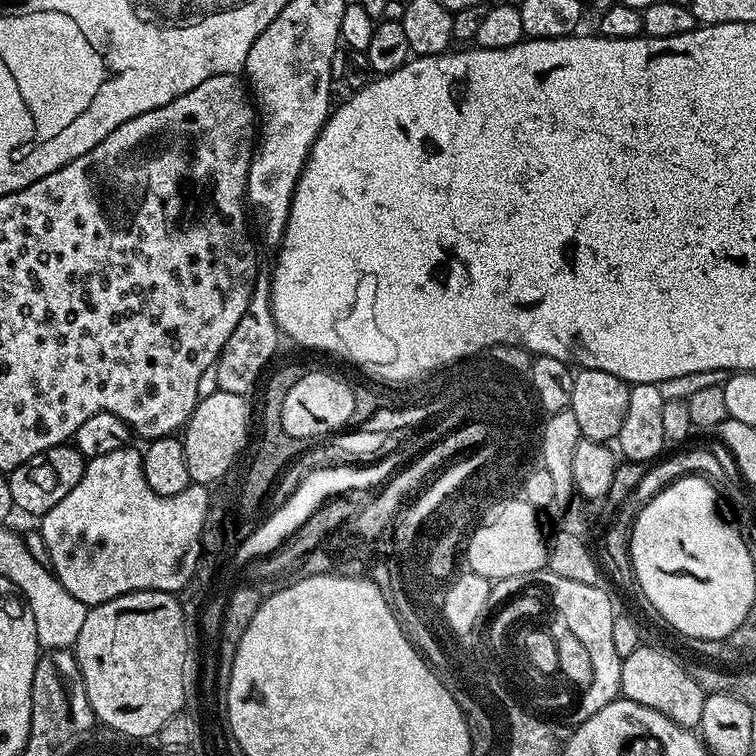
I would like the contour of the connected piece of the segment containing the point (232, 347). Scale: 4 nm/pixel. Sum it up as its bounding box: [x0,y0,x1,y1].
[214,266,280,395]

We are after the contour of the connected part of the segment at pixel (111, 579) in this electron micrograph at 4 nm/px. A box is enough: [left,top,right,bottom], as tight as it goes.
[38,446,210,606]

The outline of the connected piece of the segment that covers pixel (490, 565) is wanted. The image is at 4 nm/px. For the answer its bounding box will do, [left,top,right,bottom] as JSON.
[466,499,549,581]

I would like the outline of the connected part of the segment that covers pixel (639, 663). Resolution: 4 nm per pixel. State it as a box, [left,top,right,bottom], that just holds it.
[620,646,705,729]

